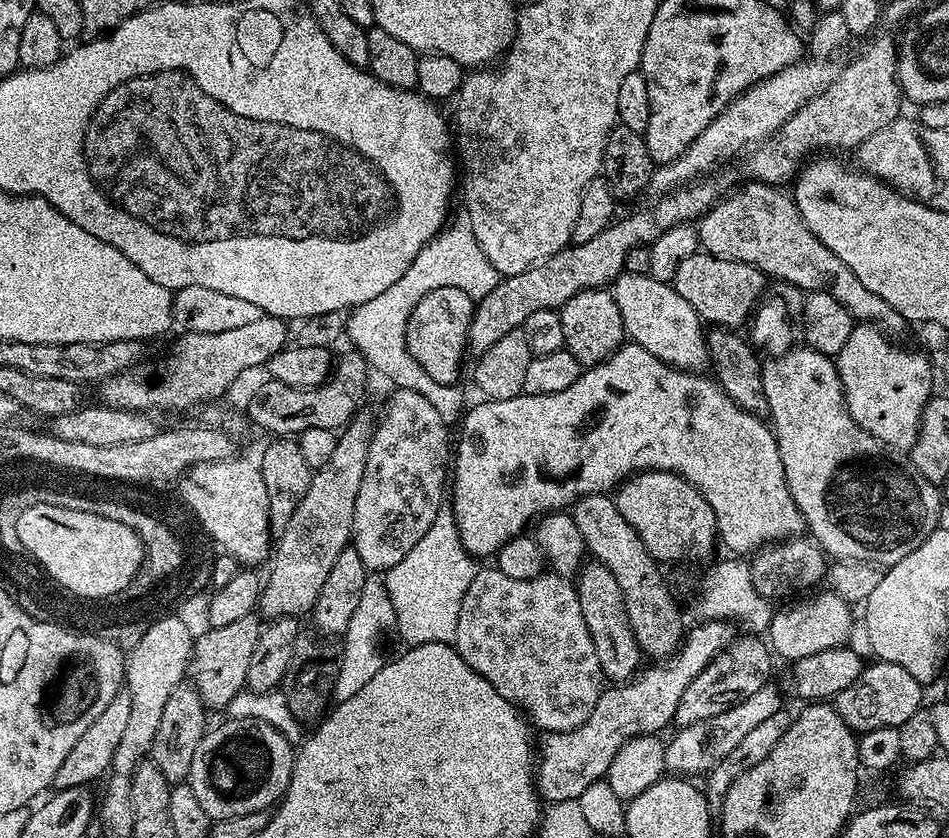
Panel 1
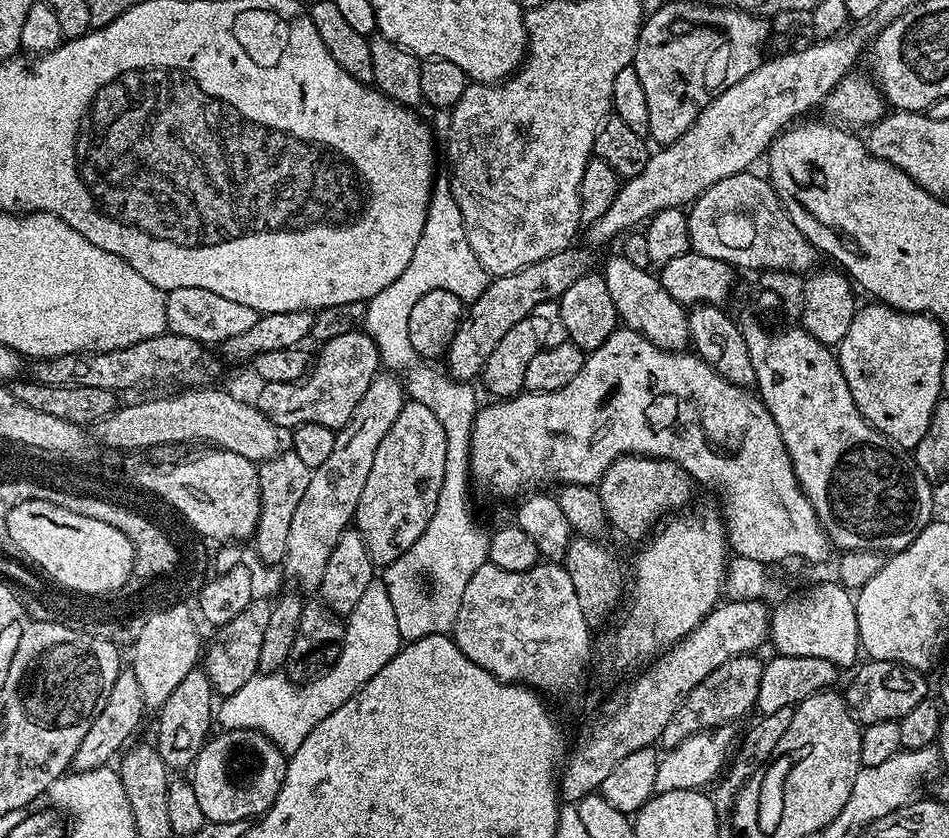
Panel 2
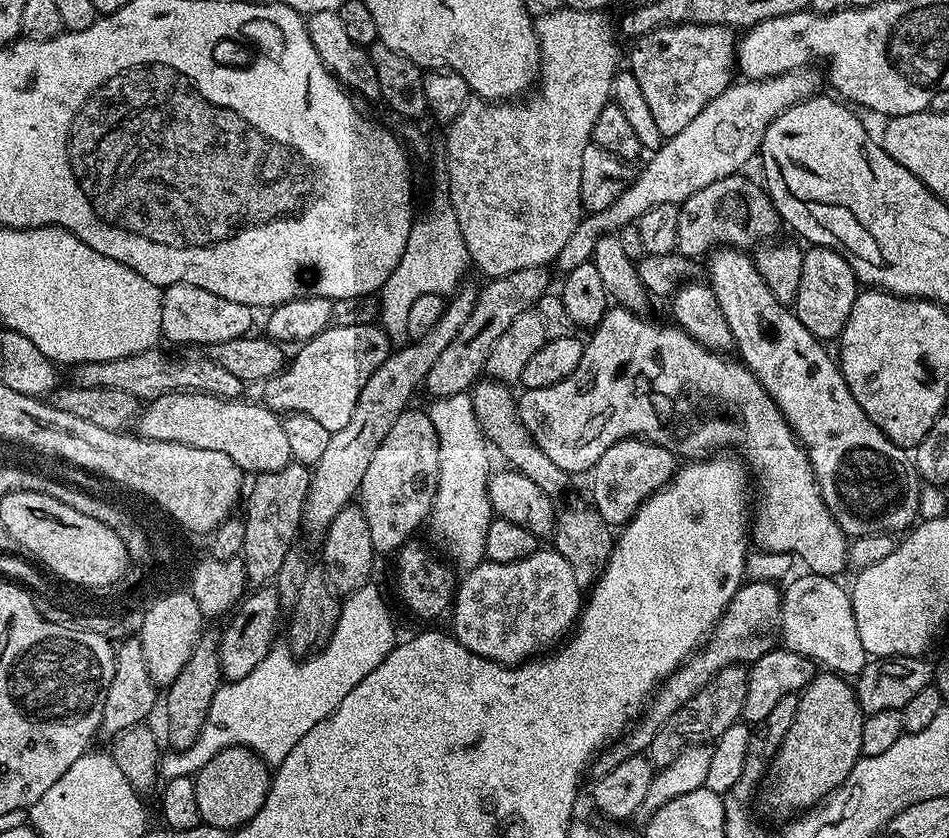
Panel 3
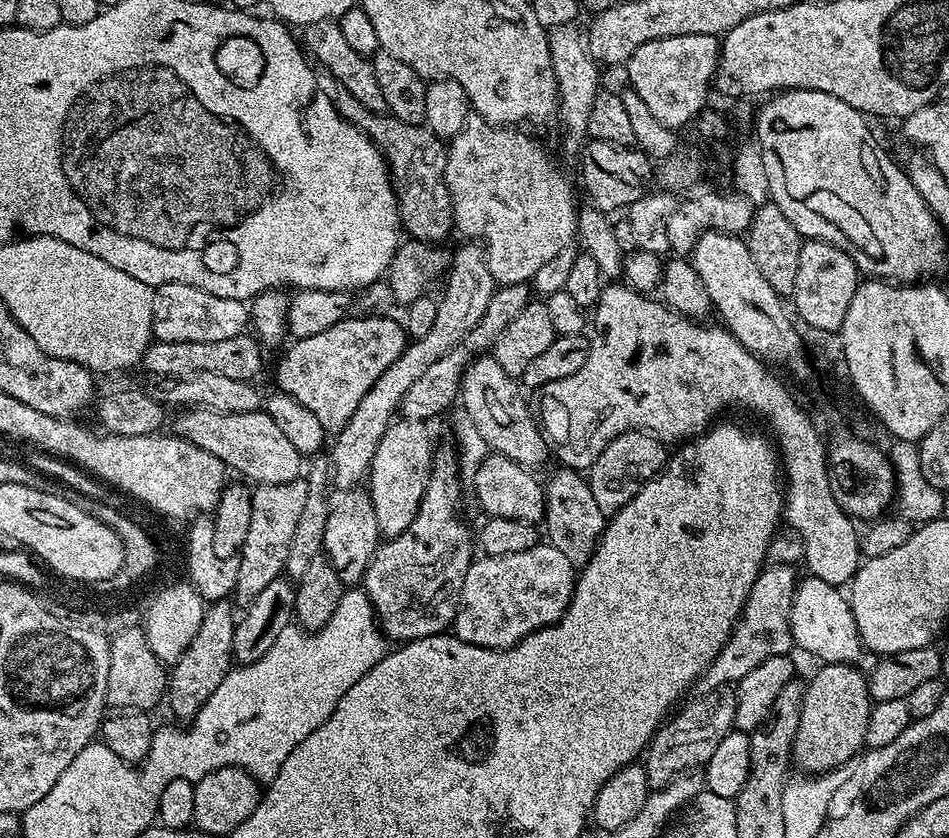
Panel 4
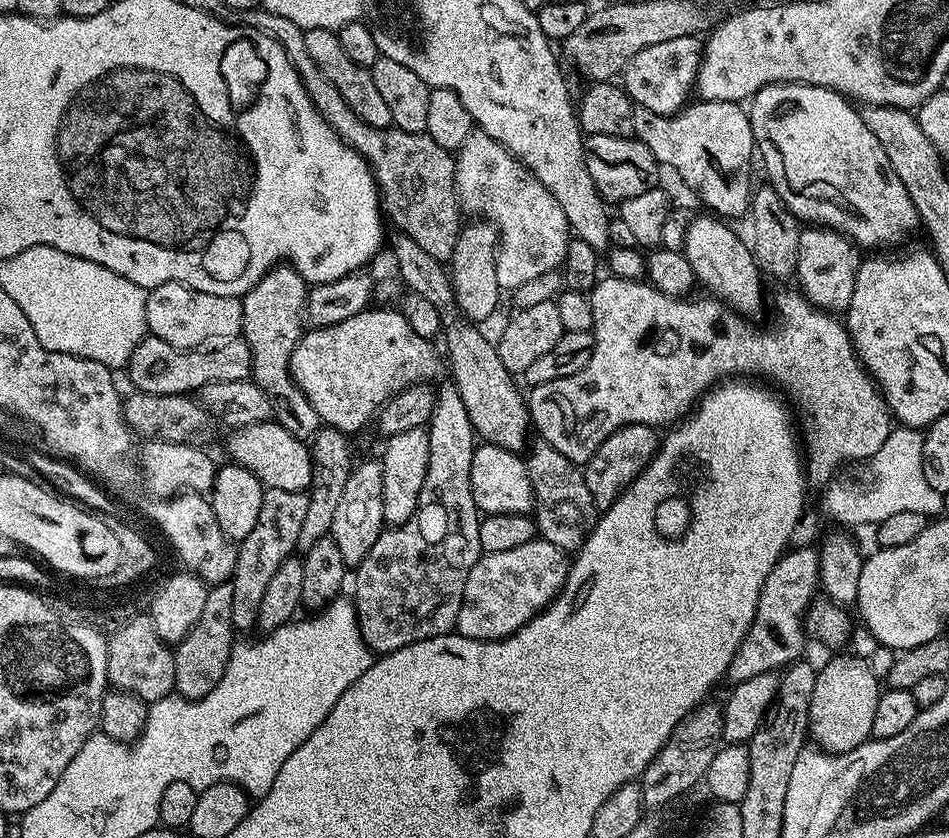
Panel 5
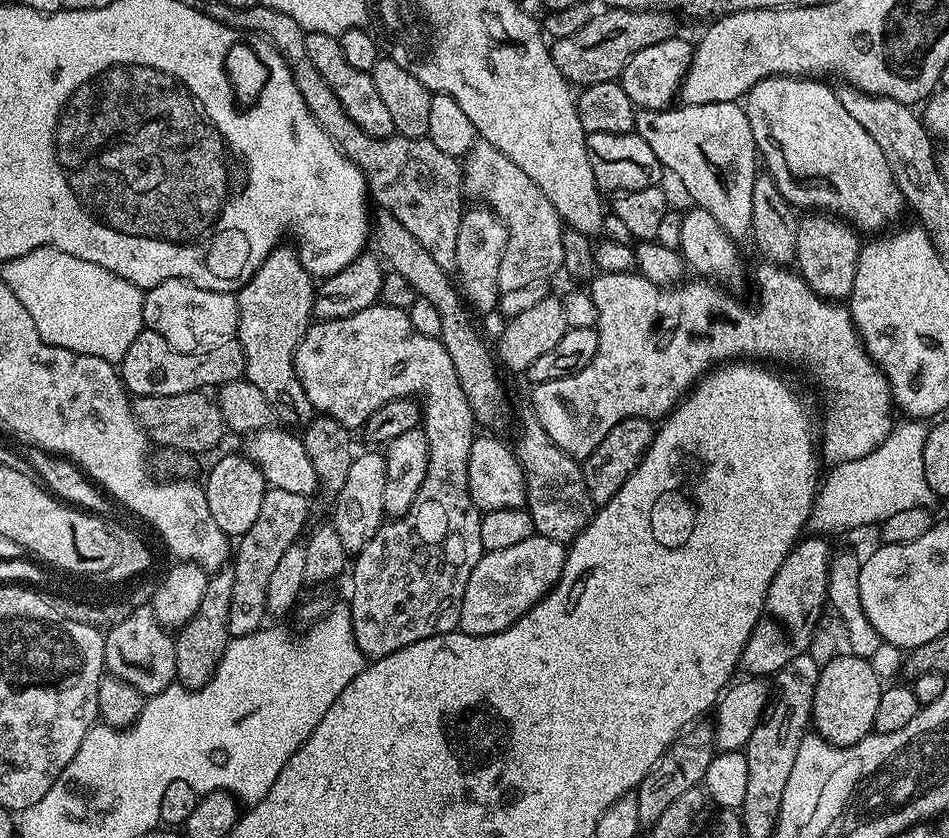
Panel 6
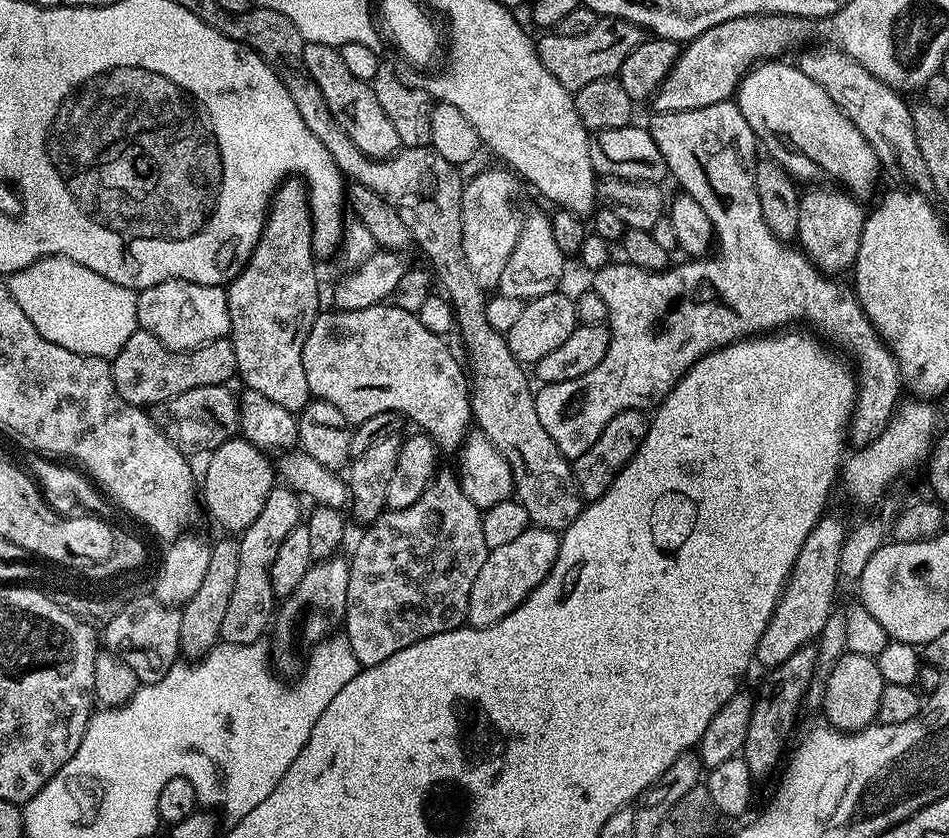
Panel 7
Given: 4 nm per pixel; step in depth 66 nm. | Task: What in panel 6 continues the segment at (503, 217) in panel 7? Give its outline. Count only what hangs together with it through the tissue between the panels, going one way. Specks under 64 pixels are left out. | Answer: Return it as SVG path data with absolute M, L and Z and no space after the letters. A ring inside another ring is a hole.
M487 206L472 207L465 211L460 221L455 271L457 273L460 272L458 284L462 289L463 295L469 301L471 301L470 299L474 300L478 311L488 312L491 308L493 311L497 307L500 299L501 290L498 286L498 266L502 266L502 254L508 241L508 231L491 208Z

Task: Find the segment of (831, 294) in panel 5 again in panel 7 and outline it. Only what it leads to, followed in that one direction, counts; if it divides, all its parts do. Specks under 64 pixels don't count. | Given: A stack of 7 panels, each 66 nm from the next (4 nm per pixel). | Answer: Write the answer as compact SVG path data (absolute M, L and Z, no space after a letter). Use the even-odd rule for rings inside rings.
M812 186L808 193L800 196L798 206L798 230L796 240L799 247L812 261L815 268L825 274L844 274L856 263L858 242L862 242L862 226L866 208L847 190L836 186Z

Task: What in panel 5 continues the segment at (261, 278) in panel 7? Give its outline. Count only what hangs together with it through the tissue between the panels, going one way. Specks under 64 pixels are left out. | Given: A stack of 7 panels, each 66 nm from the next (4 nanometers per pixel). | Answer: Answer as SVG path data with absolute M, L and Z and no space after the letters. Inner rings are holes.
M278 266L268 272L242 298L244 326L242 335L252 351L251 379L262 382L262 387L274 405L275 423L282 426L294 438L303 442L313 439L320 431L322 422L318 410L310 406L299 387L292 383L288 363L292 351L302 335L302 311L306 295L306 282L291 267Z

